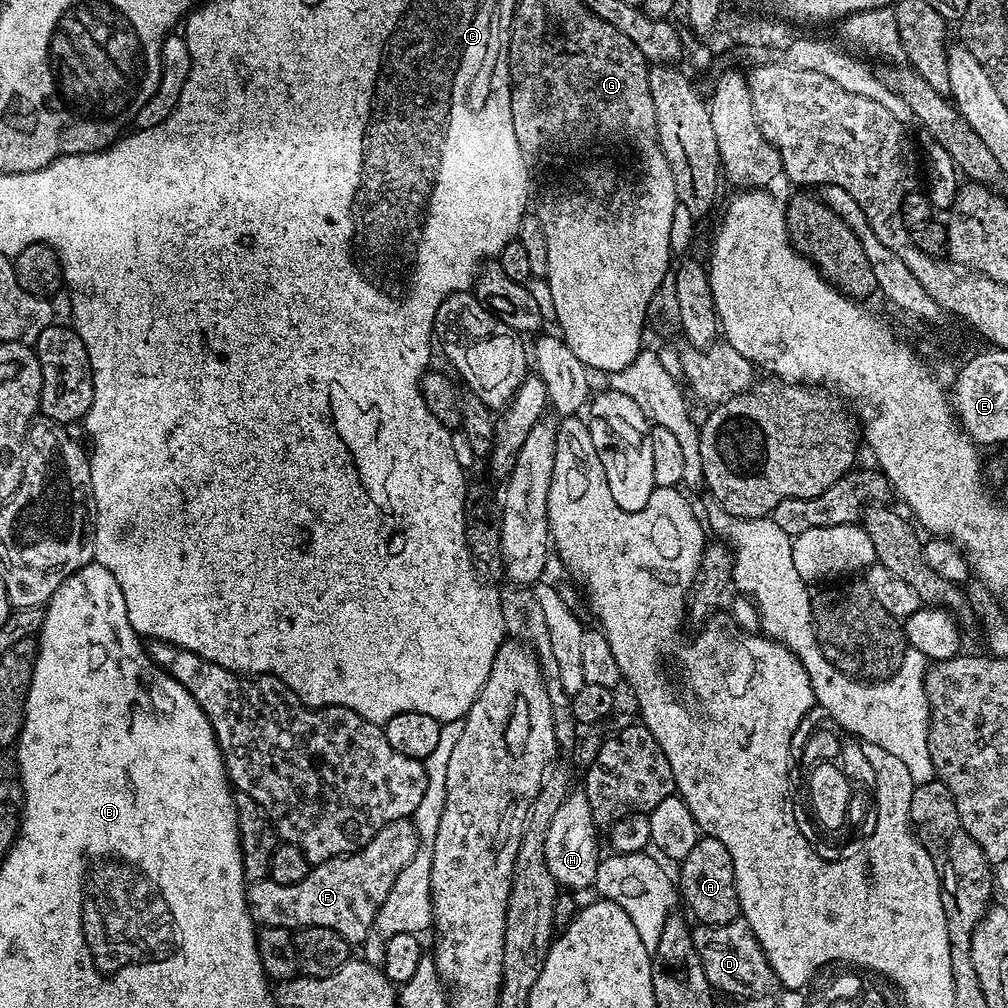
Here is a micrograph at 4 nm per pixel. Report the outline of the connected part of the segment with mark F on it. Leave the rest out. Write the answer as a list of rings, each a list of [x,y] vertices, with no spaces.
[[[411,819],[395,820],[382,826],[361,848],[315,865],[298,882],[279,884],[254,880],[247,885],[248,912],[257,925],[265,928],[329,928],[349,942],[368,939],[376,911],[386,902],[394,878],[416,853],[416,828]]]

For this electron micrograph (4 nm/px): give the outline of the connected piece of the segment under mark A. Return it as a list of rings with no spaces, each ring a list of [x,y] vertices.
[[[701,835],[700,841],[694,846],[694,850],[690,850],[690,854],[686,854],[684,860],[679,861],[678,868],[680,868],[680,880],[678,876],[678,892],[684,895],[684,900],[688,903],[688,908],[697,916],[697,921],[700,924],[729,924],[731,920],[737,919],[741,915],[740,903],[738,902],[738,890],[736,889],[736,879],[734,878],[734,862],[730,862],[730,850],[726,850],[726,846],[722,846],[722,842],[718,842],[718,838],[713,836]]]

